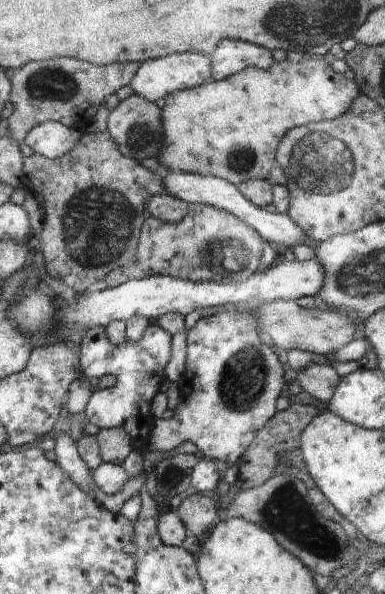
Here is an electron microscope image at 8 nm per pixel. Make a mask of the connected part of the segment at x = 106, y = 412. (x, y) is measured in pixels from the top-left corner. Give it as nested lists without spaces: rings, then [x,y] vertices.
[[[157,323],[146,327],[140,342],[128,340],[123,345],[114,344],[107,328],[100,327],[88,331],[83,336],[81,366],[85,376],[102,377],[113,374],[117,377],[114,387],[98,389],[93,394],[87,408],[87,418],[100,429],[126,429],[137,444],[138,438],[148,438],[148,432],[153,430],[152,422],[155,416],[150,412],[150,402],[158,394],[158,384],[164,382],[164,367],[172,356],[172,335],[158,326]]]

